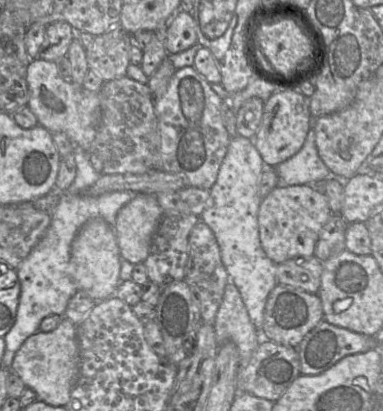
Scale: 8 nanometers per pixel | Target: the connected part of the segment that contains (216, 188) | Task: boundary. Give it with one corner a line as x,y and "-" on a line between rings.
241,135
230,138
217,179
209,190
212,205
199,217
213,232
230,283
238,289
250,320
261,334
268,295
278,284
276,264
264,252
259,237
258,211
262,201
259,184
263,169
264,162
253,139

